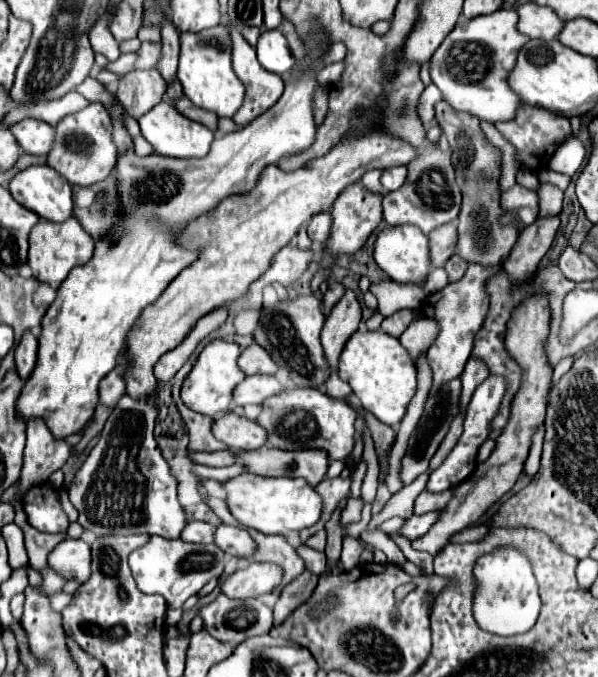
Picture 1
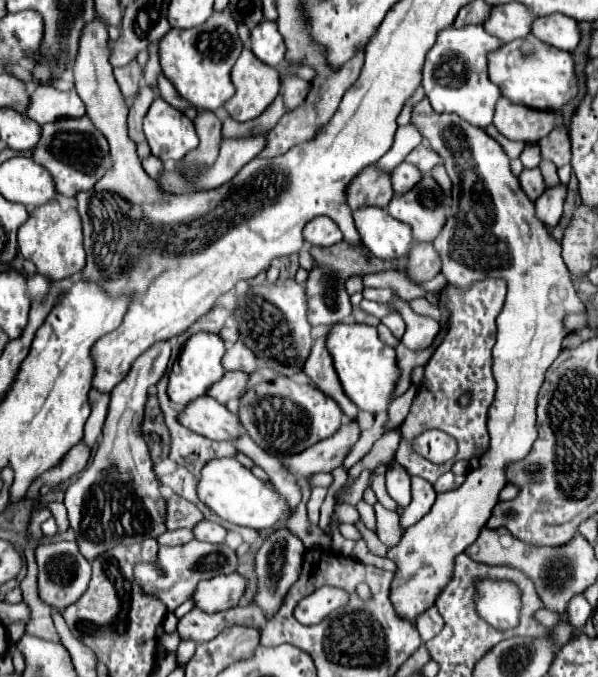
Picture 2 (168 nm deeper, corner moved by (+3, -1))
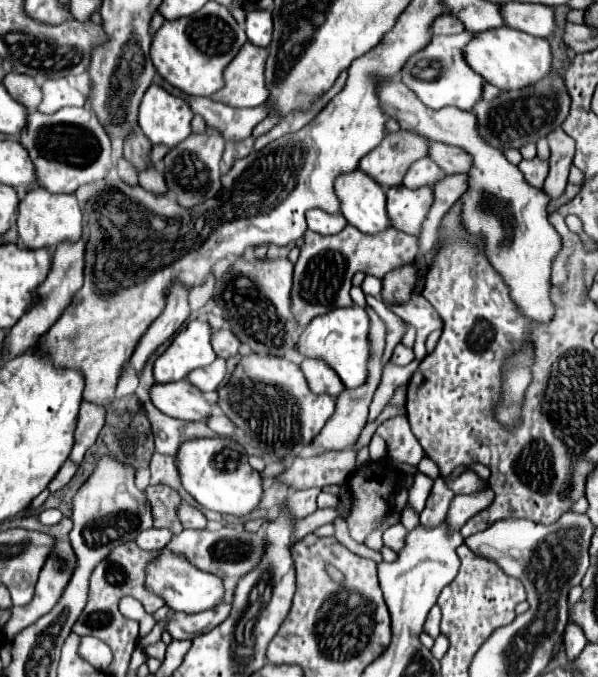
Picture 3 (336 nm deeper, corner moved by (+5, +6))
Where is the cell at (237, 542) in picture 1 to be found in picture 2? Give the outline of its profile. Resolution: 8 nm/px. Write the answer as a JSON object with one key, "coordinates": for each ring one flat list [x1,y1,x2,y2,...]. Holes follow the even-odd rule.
{"coordinates":[[200,521,194,527,194,537,198,541,208,541,208,543,224,543,226,539,226,529,218,523,210,523,210,521]]}

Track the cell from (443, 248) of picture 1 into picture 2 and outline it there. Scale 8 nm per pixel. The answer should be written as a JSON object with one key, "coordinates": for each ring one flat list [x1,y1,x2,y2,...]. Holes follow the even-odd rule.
{"coordinates":[[414,243,412,251,408,253,408,275,416,283,420,281,430,281,440,273,440,255,436,253,432,243]]}

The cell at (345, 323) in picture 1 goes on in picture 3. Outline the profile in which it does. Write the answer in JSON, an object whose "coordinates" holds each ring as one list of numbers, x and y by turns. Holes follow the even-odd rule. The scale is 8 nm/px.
{"coordinates":[[304,360,300,366,302,366,302,372,308,380,308,386,314,394,338,396,344,390,342,380,338,378,338,374,330,366,326,366,318,360]]}

